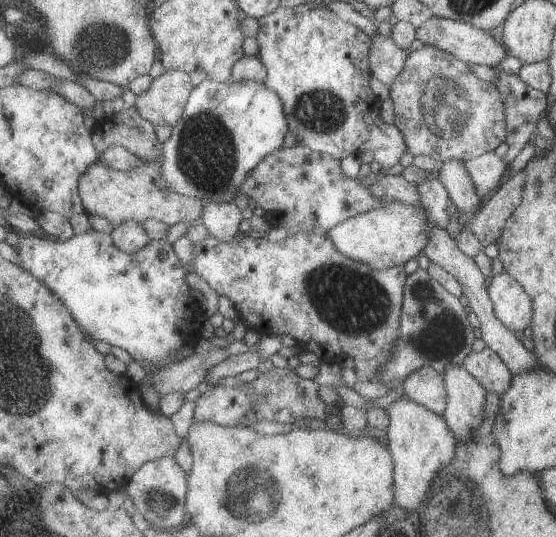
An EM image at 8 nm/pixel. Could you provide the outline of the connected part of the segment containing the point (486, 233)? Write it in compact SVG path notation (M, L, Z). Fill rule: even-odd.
M523 171L506 177L499 189L482 203L474 217L462 220L463 227L480 240L483 248L498 243L504 224L521 204L525 180Z

